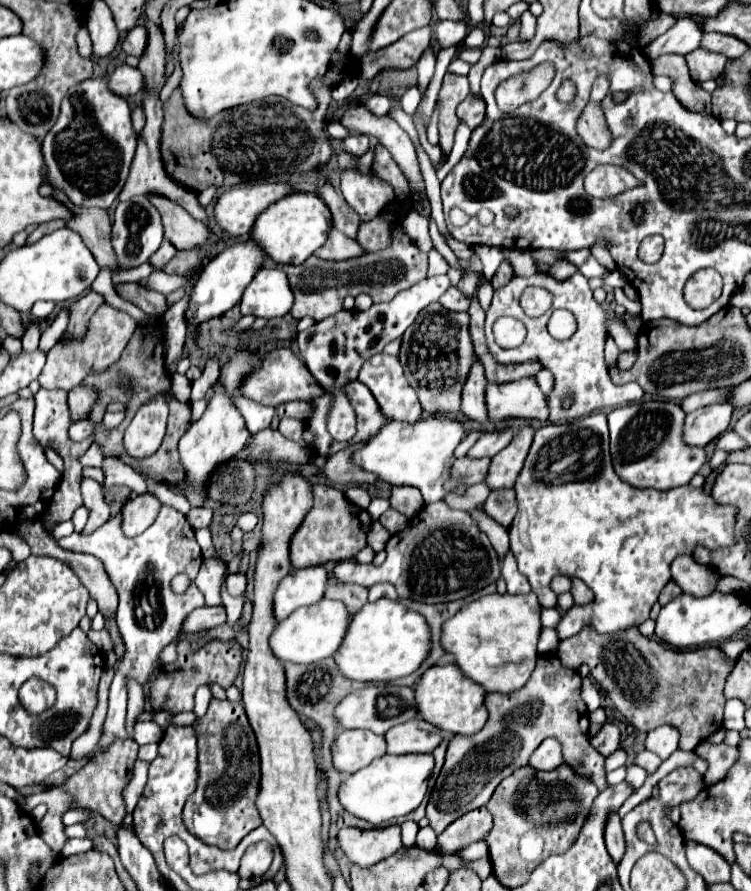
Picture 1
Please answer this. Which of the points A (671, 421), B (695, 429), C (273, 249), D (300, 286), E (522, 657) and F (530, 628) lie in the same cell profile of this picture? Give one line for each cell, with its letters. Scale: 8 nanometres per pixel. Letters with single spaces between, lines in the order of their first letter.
A
B
C
D
E F

